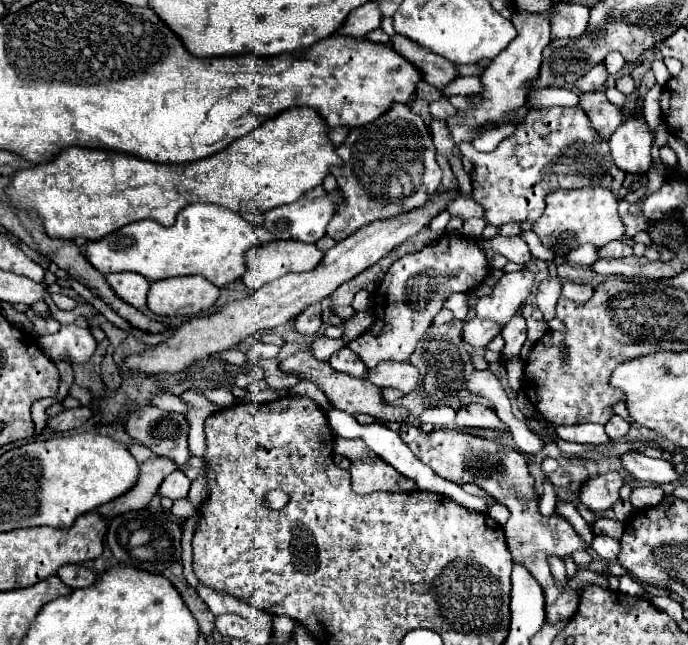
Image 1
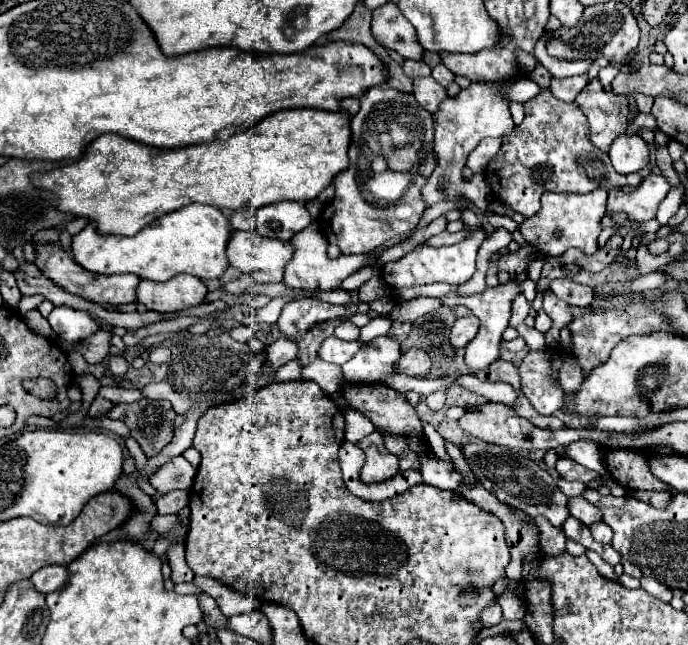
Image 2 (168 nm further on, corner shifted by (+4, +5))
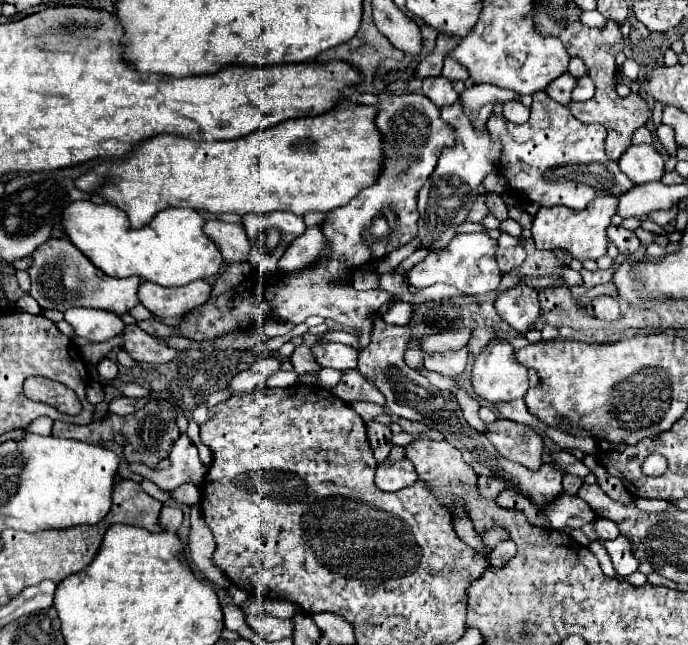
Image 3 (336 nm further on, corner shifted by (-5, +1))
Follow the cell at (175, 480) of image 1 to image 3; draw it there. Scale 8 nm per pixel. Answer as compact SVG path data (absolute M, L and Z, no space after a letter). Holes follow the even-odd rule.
M181 433L179 439L173 443L169 459L171 459L171 467L165 471L151 471L141 463L129 463L129 469L141 475L143 479L151 479L165 491L175 491L185 481L193 481L195 485L199 485L205 479L207 469L203 467L197 447L193 445L187 433Z

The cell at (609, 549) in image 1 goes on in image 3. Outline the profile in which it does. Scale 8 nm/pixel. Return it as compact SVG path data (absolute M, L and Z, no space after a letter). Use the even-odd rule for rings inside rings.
M595 519L595 533L603 541L609 541L609 539L617 539L619 537L617 525L613 521L609 521L609 519Z

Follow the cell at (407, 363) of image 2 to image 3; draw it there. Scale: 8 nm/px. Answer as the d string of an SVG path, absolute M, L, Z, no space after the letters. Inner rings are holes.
M463 347L461 351L445 351L445 353L427 353L425 355L425 367L431 371L437 371L439 375L457 379L467 365L469 349Z

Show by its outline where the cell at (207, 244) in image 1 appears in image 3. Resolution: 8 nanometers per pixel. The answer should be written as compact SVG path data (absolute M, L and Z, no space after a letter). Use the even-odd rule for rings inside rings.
M91 201L71 203L63 223L67 237L103 273L111 277L137 275L165 287L181 287L195 279L207 279L223 267L223 257L217 245L203 233L203 225L205 219L195 209L165 209L145 227L131 229L125 211L111 203L95 205Z

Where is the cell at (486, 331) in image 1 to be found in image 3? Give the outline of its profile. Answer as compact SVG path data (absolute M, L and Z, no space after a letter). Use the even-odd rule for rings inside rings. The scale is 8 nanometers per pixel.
M449 329L449 331L439 331L421 337L419 347L425 353L435 353L435 351L457 351L465 347L471 339L471 329Z

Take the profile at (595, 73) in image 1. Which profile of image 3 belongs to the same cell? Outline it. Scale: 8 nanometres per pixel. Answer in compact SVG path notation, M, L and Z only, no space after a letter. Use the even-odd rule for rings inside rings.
M565 73L565 75L559 75L553 83L549 83L549 87L545 89L545 93L553 101L557 101L561 105L569 105L571 103L571 91L573 91L573 87L575 87L575 77L569 75L569 73Z

